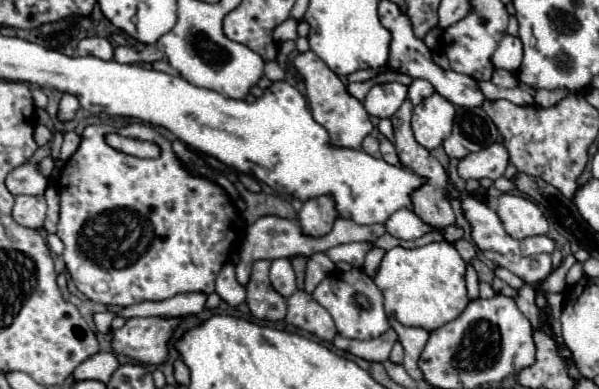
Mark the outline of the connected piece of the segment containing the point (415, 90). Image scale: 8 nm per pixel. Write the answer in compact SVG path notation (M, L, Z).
M414 79L412 85L408 87L408 99L410 99L414 105L422 103L422 101L424 101L426 97L430 97L432 93L434 93L434 87L432 87L432 83L426 81L426 79Z

